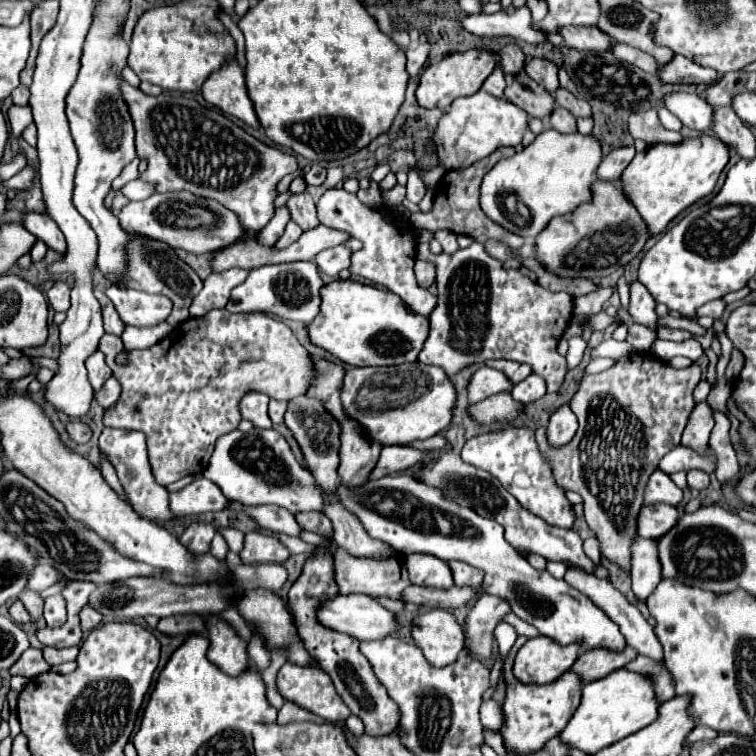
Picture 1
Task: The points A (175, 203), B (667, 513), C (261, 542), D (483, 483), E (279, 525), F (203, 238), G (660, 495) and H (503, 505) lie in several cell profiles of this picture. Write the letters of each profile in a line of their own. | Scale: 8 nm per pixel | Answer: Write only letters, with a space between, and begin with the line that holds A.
A F
B
C
D H
E
G

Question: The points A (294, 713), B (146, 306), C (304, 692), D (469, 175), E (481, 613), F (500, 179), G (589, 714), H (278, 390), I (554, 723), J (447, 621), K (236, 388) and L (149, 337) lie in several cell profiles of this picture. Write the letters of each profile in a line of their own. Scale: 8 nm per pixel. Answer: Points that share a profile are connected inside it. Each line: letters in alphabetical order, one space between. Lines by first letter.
A
B
C
D
E
F
G
H K
I
J
L

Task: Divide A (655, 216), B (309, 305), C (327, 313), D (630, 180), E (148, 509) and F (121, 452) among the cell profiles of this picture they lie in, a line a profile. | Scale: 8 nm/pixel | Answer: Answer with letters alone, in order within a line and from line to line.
A D
B
C
E F

